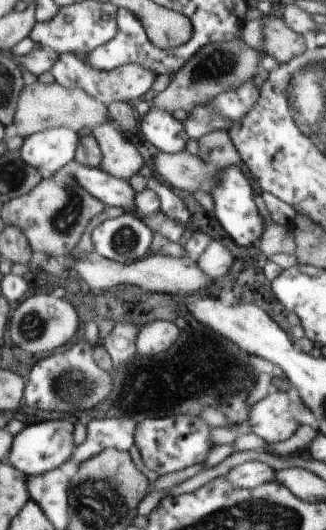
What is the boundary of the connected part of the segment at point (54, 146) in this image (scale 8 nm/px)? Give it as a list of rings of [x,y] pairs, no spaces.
[[[63,126],[26,137],[19,150],[23,161],[39,169],[47,179],[76,160],[79,141],[81,137],[76,131]]]

